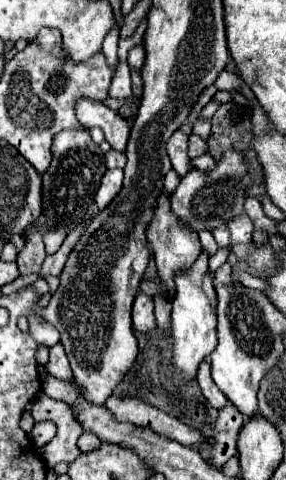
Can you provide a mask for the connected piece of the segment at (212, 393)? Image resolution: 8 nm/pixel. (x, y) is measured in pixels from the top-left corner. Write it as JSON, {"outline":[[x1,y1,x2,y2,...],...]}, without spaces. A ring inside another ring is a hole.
{"outline":[[202,362,200,364,200,368,198,368,198,384,200,384,200,388,202,388,202,394,206,396,206,400,214,406,214,408,224,408,226,406,226,402,228,402,228,398,220,392,220,388,214,384,214,380,212,380,212,376,210,376,210,362]]}

